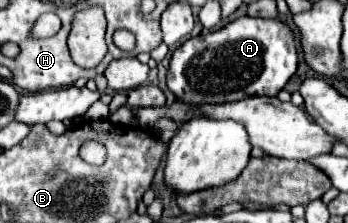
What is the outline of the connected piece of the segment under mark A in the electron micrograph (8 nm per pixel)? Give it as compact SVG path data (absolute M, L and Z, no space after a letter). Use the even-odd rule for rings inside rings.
M240 17L218 31L182 43L168 69L168 89L184 103L226 103L254 95L276 97L298 69L294 33L280 19Z

